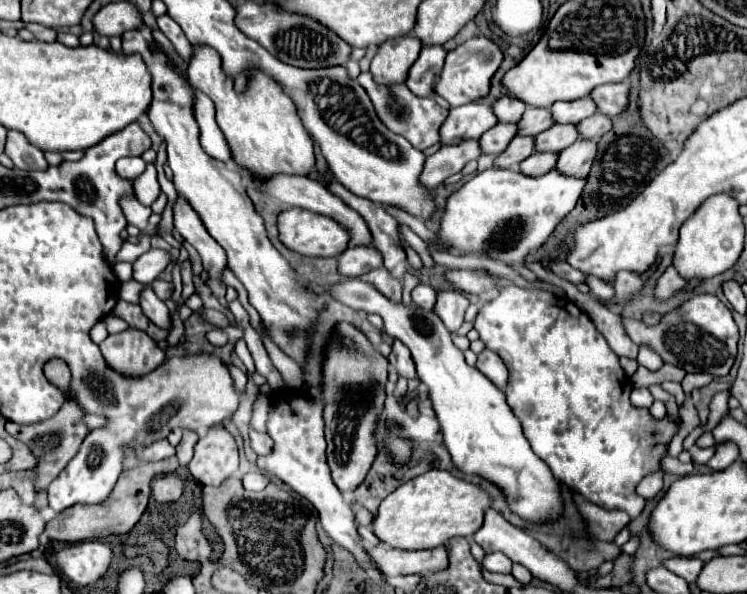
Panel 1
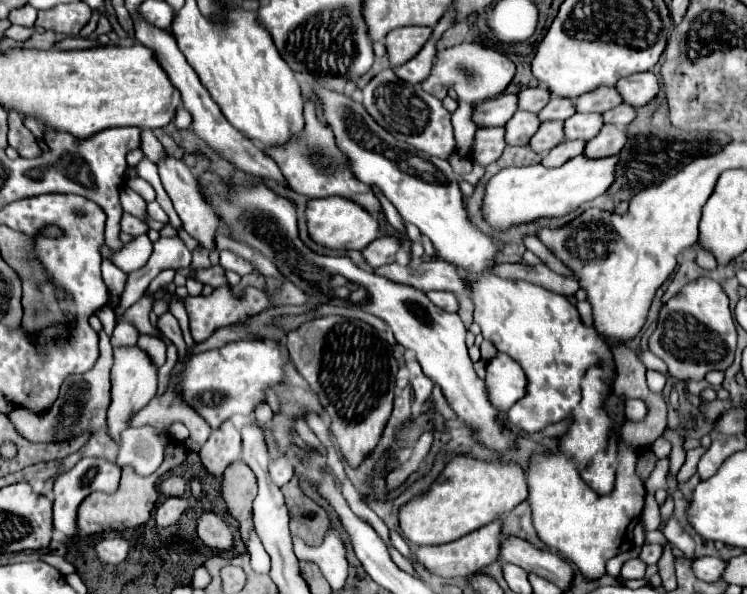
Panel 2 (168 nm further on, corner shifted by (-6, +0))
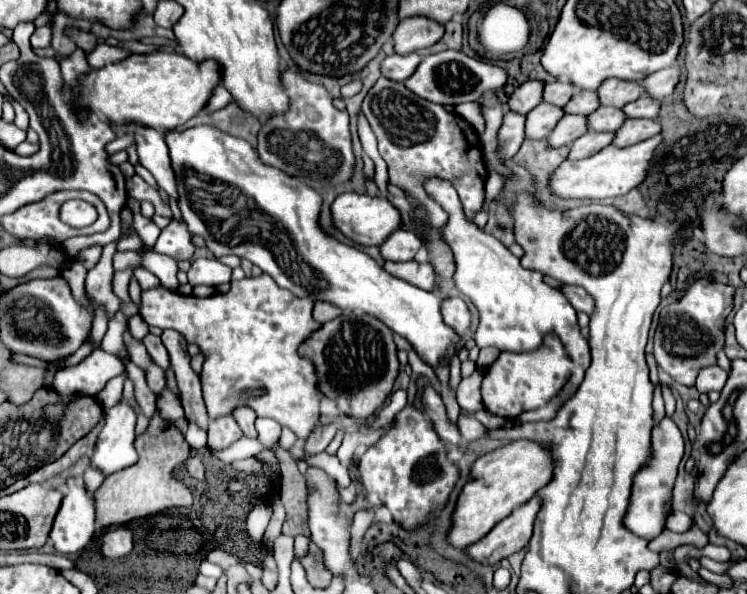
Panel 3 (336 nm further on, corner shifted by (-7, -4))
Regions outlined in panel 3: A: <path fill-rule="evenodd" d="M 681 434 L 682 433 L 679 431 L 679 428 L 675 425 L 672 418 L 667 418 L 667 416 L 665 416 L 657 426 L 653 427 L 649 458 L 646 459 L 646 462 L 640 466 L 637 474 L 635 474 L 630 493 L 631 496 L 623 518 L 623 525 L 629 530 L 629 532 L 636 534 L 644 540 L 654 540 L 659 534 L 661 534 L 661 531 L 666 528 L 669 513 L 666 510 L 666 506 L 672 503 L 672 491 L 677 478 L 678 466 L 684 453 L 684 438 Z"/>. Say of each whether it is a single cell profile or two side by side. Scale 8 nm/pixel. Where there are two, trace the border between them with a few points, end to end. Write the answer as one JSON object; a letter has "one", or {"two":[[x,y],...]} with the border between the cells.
{"A":"one"}

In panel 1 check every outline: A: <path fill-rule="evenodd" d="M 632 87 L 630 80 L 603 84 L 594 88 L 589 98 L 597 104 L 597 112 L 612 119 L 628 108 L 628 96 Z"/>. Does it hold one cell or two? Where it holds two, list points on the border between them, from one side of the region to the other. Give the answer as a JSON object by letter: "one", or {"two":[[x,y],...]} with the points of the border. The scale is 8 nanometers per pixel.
{"A":"one"}

